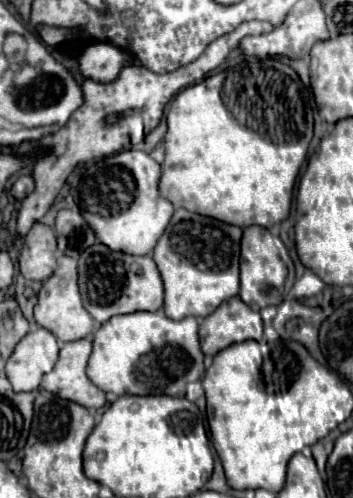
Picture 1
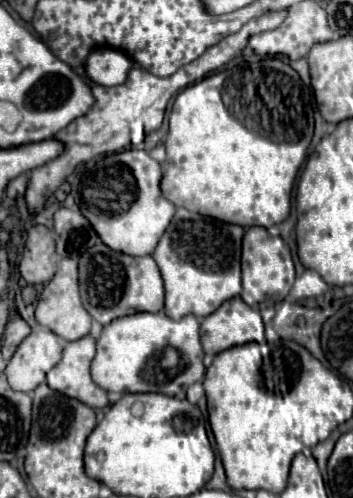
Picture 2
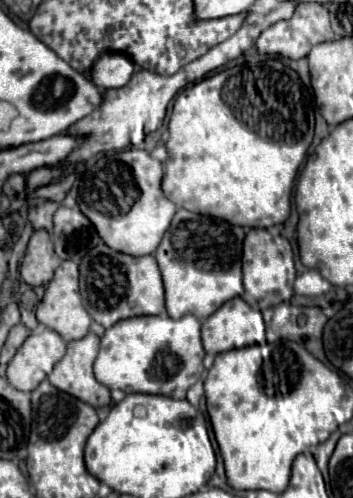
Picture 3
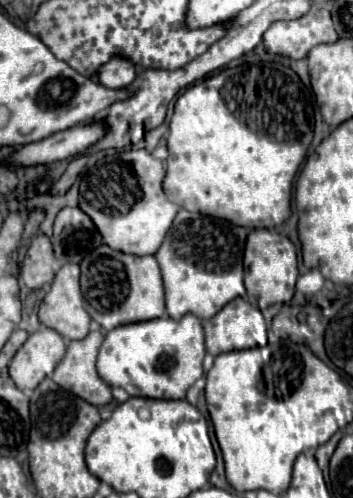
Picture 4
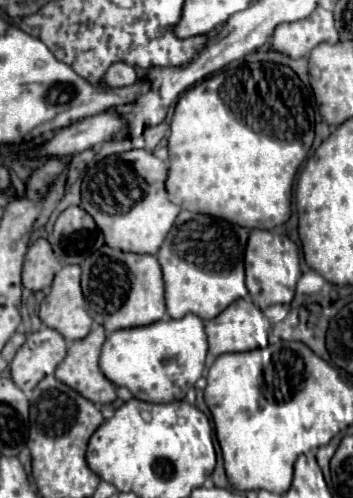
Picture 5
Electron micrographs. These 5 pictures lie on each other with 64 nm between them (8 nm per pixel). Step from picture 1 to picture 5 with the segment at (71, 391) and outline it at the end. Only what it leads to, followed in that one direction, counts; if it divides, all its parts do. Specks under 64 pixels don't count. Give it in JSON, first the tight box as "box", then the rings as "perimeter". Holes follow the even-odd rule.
{"box":[56,328,118,404],"perimeter":[[[104,328],[92,330],[86,338],[76,340],[62,364],[56,368],[56,378],[94,404],[110,404],[118,398],[116,386],[102,374],[98,360],[106,340]]]}

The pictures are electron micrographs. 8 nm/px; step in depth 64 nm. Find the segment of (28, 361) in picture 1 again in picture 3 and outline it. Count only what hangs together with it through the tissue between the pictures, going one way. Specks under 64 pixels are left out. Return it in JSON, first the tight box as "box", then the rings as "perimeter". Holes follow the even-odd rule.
{"box":[6,328,66,392],"perimeter":[[[50,328],[32,332],[10,360],[6,376],[14,388],[32,392],[52,372],[54,364],[62,360],[64,352],[66,342],[58,332]]]}

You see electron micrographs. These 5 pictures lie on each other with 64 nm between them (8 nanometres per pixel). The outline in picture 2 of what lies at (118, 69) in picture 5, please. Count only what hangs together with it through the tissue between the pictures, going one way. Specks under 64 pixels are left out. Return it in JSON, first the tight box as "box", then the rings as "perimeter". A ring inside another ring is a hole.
{"box":[86,48,132,86],"perimeter":[[[98,48],[86,60],[86,74],[94,84],[100,86],[124,84],[130,70],[132,70],[130,56],[112,48]]]}

